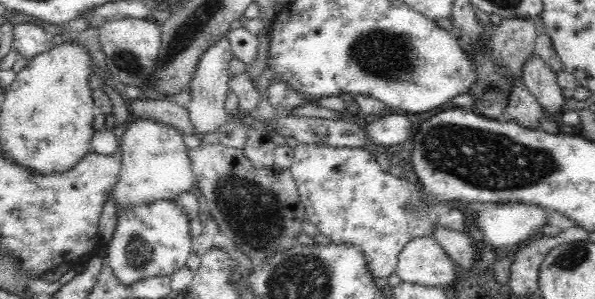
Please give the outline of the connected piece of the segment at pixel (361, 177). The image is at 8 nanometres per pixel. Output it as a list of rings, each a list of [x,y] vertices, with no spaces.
[[[298,143],[294,147],[293,163],[290,170],[299,188],[308,221],[316,225],[318,233],[329,237],[337,245],[353,245],[365,258],[368,270],[375,277],[389,277],[395,273],[397,254],[410,240],[430,236],[435,224],[466,232],[463,212],[451,208],[447,203],[425,202],[421,189],[405,178],[395,178],[383,172],[376,158],[369,150],[350,147],[331,147],[321,144]]]

